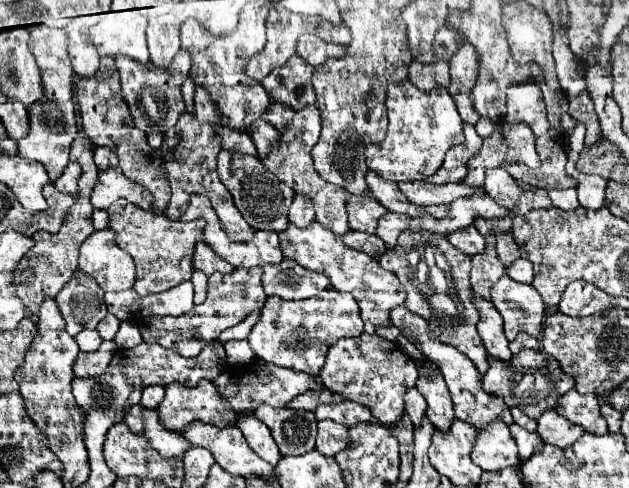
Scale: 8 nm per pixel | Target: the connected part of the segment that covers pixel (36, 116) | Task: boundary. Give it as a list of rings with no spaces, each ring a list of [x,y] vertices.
[[[35,26],[31,30],[29,48],[41,68],[45,98],[43,102],[37,102],[35,106],[29,108],[31,128],[29,134],[19,140],[19,156],[31,162],[41,162],[49,178],[55,182],[63,174],[69,162],[69,148],[77,138],[75,108],[73,108],[73,68],[67,52],[67,34],[63,30],[49,26]]]

